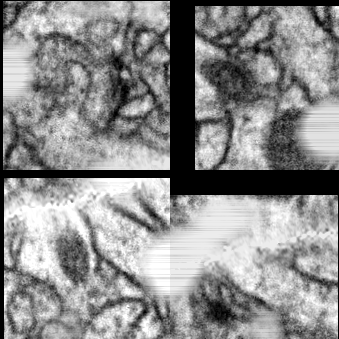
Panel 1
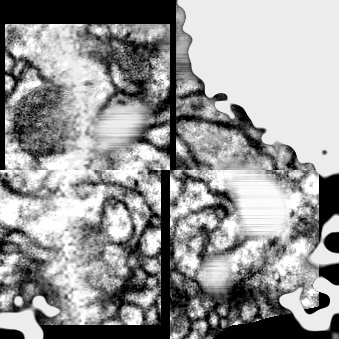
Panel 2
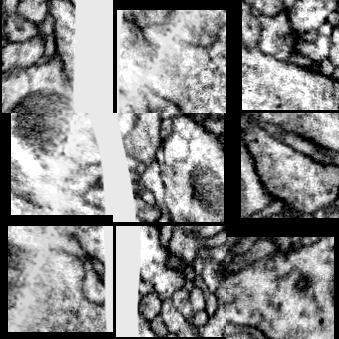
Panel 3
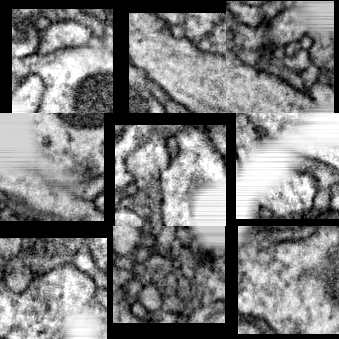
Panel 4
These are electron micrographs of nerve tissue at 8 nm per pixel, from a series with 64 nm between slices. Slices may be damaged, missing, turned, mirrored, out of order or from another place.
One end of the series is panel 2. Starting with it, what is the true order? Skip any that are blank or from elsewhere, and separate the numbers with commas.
2, 1, 3, 4

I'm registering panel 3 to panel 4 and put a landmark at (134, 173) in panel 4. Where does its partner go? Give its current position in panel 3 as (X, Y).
(134, 158)

